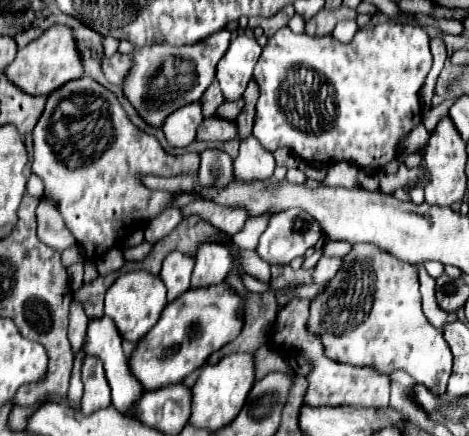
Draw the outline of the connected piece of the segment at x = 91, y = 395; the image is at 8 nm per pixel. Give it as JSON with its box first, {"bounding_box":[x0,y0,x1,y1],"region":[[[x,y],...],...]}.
{"bounding_box":[82,356,112,414],"region":[[[96,356],[84,358],[82,382],[84,382],[84,398],[82,398],[82,412],[84,414],[92,414],[94,410],[102,410],[106,406],[112,406],[110,386],[106,382],[100,358],[96,358]]]}

